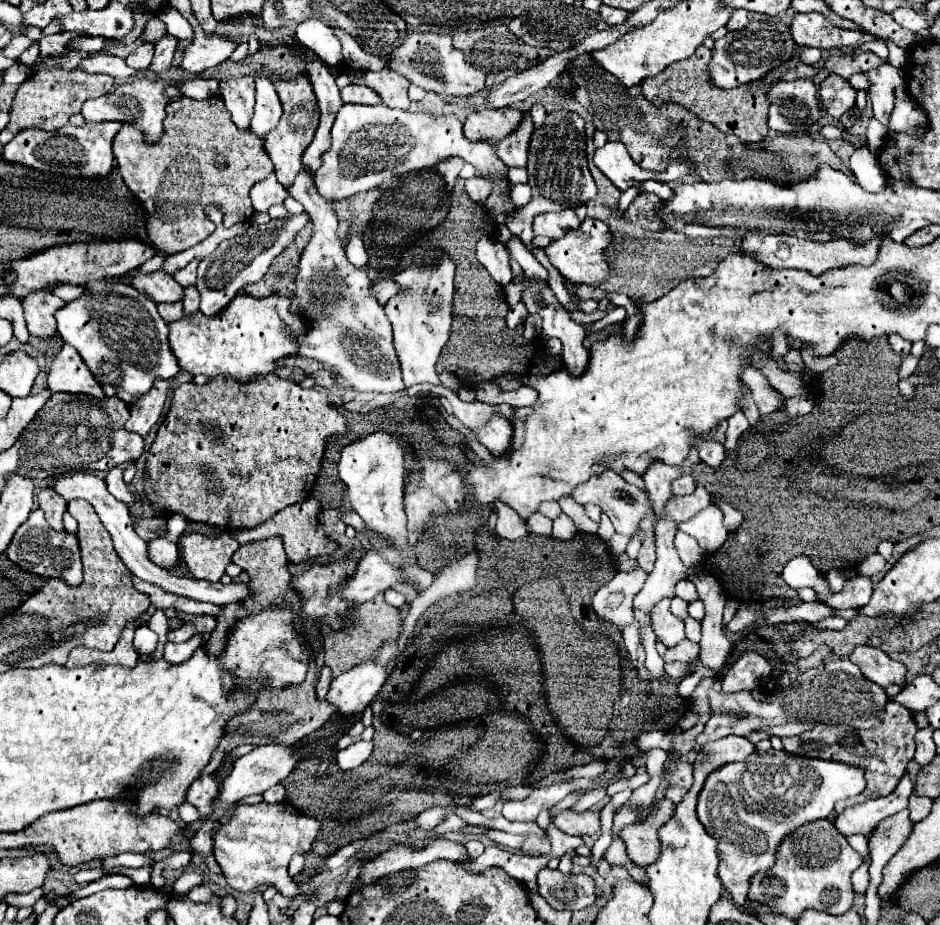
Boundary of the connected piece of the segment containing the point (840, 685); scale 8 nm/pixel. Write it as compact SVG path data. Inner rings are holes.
M831 660L829 666L811 668L799 676L799 682L793 682L787 688L787 700L775 702L759 702L751 696L749 690L725 694L709 690L709 706L711 718L705 724L705 730L696 737L699 746L705 746L711 740L719 740L729 734L749 736L762 726L777 726L785 722L831 722L831 724L849 724L853 728L873 728L883 716L887 704L887 694L881 686L865 680L859 668L847 660Z

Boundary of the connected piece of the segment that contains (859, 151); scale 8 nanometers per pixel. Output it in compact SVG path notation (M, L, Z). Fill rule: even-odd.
M859 146L853 150L849 158L849 166L857 176L857 182L865 190L879 192L885 186L885 174L877 162L877 156L867 146Z

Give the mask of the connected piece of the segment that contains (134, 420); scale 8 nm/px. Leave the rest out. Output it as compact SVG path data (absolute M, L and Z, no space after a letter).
M157 380L153 388L131 406L131 418L127 420L125 428L131 432L141 434L143 438L149 434L151 426L159 420L163 404L167 400L167 392L175 386L175 380Z

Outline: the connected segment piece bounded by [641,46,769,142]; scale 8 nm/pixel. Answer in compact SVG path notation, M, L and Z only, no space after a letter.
M701 46L701 48L697 48L697 52L693 56L689 56L689 60L669 64L669 68L665 68L665 72L661 72L661 76L653 76L653 80L643 80L641 88L643 88L645 98L651 100L655 106L659 106L663 102L681 104L689 112L699 116L701 120L715 124L721 132L739 136L743 142L763 140L767 136L767 104L769 104L769 100L765 98L765 92L769 90L769 86L759 86L757 82L753 82L753 84L745 84L739 88L731 88L731 90L715 88L707 82L709 60L711 60L711 50Z

